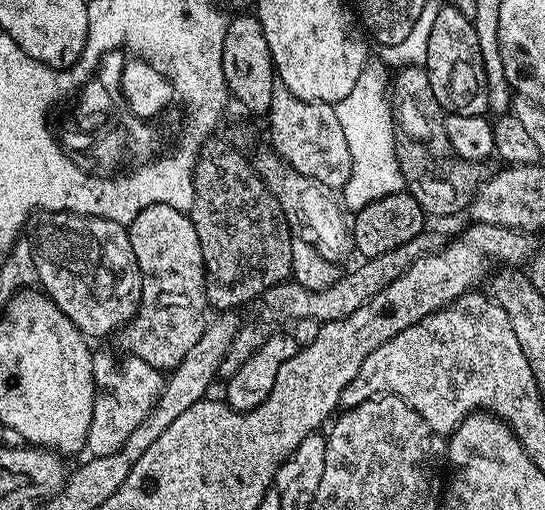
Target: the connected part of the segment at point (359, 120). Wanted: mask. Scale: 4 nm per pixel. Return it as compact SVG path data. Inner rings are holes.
M380 62L366 63L351 94L347 94L347 98L340 100L335 107L339 126L343 126L343 135L347 137L347 150L351 150L351 178L347 178L343 189L343 204L350 213L356 214L363 206L405 188L397 157L390 69Z

